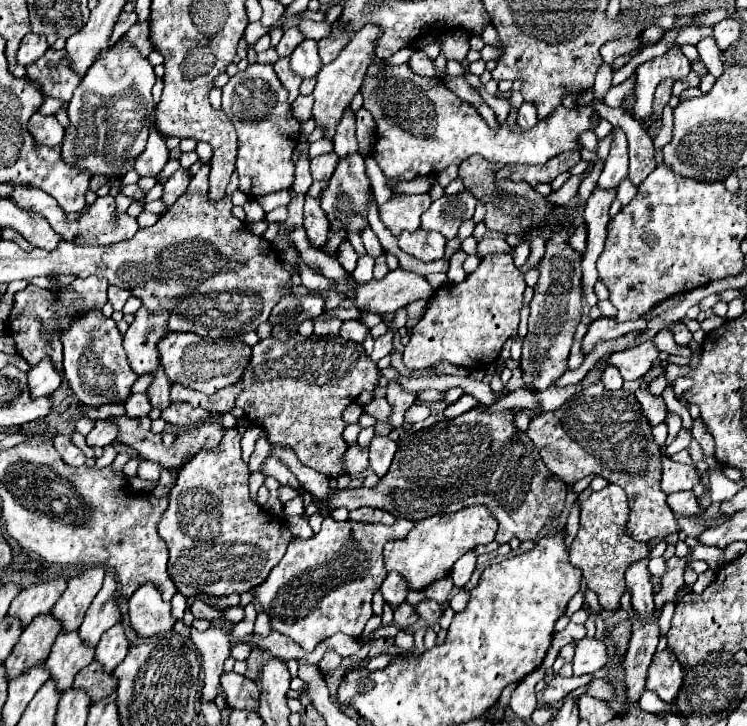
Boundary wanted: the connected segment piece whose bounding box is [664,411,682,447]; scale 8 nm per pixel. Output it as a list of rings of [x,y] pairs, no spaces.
[[[668,411],[665,423],[668,427],[668,436],[664,445],[667,447],[668,445],[670,445],[670,443],[674,441],[678,432],[681,430],[682,420],[677,414]]]

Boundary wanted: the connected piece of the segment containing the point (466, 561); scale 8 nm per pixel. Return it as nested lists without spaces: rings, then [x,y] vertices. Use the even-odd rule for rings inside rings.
[[[470,549],[470,551],[468,551],[464,557],[460,557],[460,559],[454,563],[454,567],[452,567],[450,577],[452,577],[452,581],[454,581],[454,587],[458,587],[458,589],[464,587],[474,569],[476,569],[476,553],[474,553],[474,549]]]

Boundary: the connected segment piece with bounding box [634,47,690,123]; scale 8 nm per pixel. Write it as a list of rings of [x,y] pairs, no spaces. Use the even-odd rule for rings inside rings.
[[[678,47],[668,49],[662,57],[654,57],[636,69],[636,105],[634,119],[644,121],[652,113],[654,91],[664,79],[684,79],[690,73],[690,61]]]

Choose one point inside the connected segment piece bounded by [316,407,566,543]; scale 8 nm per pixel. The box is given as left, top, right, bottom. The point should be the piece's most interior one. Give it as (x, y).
(480, 457)

